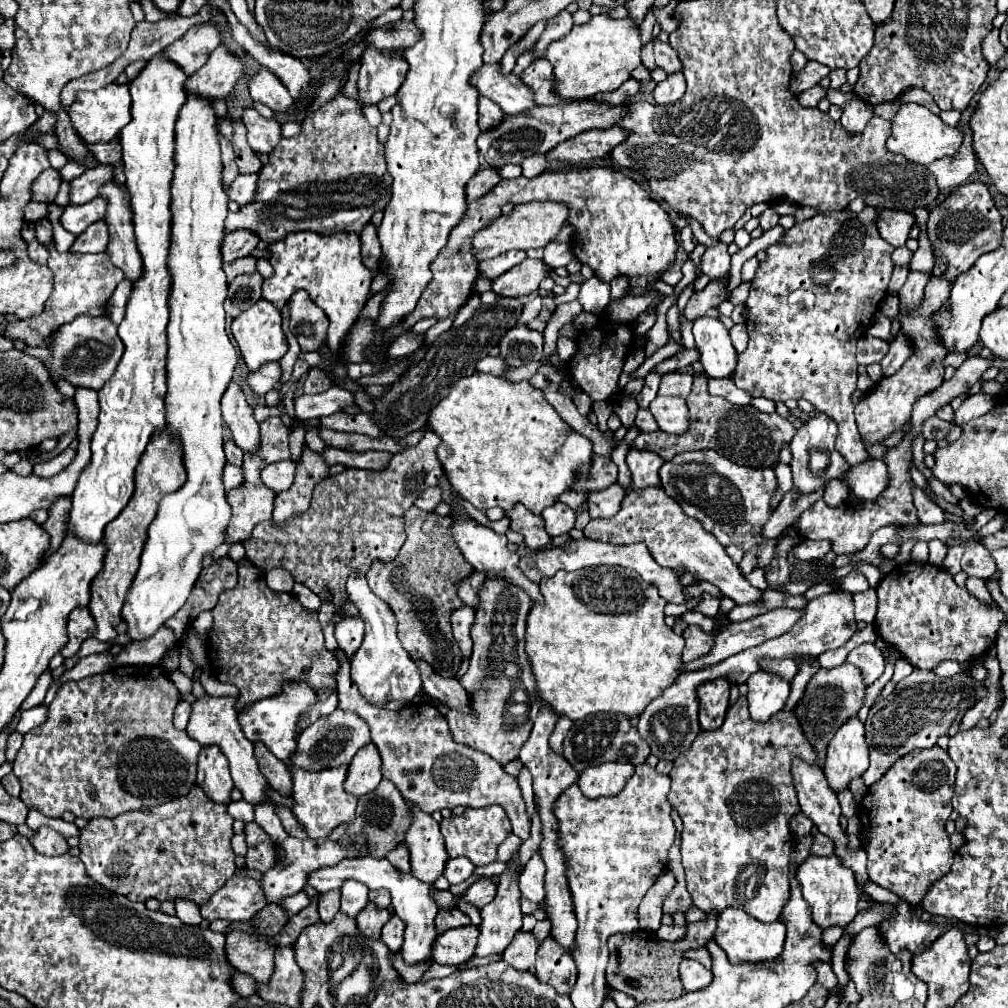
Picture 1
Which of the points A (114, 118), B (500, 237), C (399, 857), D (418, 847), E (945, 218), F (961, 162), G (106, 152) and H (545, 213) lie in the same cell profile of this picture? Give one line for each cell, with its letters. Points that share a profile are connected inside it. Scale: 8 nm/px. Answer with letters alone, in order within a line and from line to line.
A
B H
C
D
E
F
G

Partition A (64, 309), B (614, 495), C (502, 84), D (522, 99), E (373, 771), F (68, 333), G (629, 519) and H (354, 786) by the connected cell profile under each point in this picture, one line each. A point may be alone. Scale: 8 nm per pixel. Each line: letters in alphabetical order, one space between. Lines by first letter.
A
B
C D
E H
F
G

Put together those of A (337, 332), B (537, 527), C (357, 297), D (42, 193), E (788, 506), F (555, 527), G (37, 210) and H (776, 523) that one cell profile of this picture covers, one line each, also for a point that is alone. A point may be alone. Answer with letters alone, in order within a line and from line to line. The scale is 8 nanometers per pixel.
A C
B
D
E H
F
G

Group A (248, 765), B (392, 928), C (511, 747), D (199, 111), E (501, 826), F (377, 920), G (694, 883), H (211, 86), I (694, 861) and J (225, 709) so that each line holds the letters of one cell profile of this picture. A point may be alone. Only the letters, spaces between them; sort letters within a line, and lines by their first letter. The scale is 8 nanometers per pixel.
A J
B
C
D
E
F
G I
H

